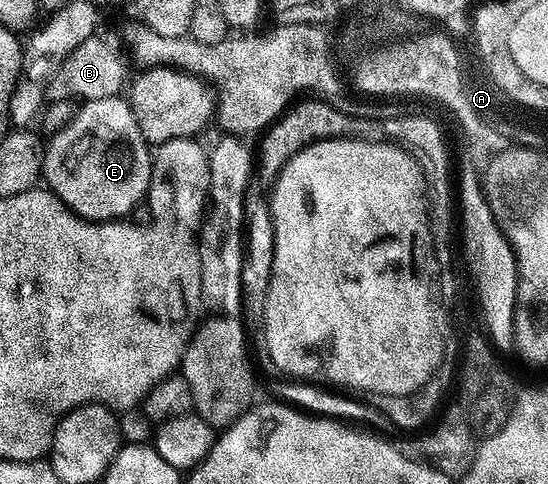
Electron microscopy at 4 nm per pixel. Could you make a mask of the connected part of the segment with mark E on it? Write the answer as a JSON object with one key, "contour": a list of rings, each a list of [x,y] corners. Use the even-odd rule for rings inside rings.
{"contour":[[[113,95],[112,97],[104,97],[96,101],[85,101],[75,110],[72,121],[64,129],[60,129],[55,135],[49,136],[48,142],[44,147],[42,157],[42,179],[45,186],[54,192],[56,197],[60,197],[60,201],[64,201],[64,205],[68,205],[68,209],[72,209],[82,219],[90,219],[93,223],[109,223],[111,221],[122,221],[127,218],[126,215],[133,209],[137,203],[141,204],[146,198],[146,190],[150,188],[150,164],[152,162],[152,151],[148,146],[146,139],[140,133],[140,127],[136,125],[136,119],[130,109],[129,102],[125,98]]]}

